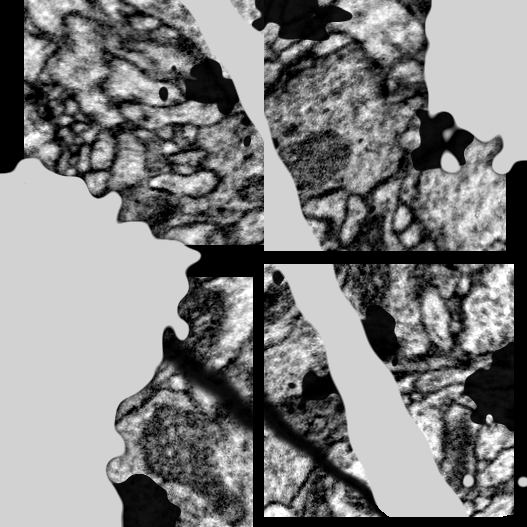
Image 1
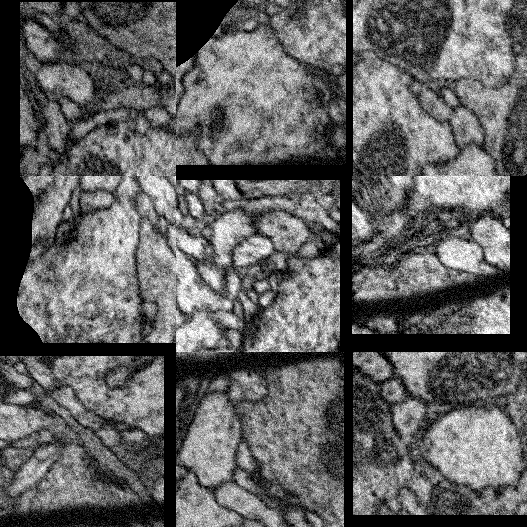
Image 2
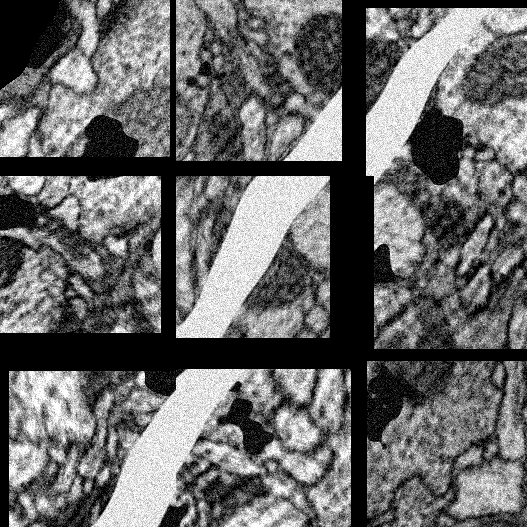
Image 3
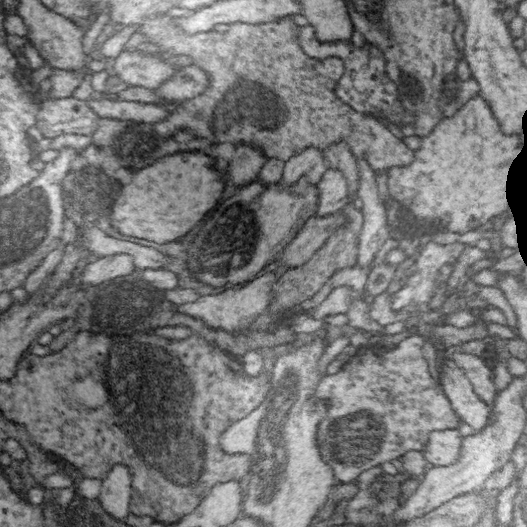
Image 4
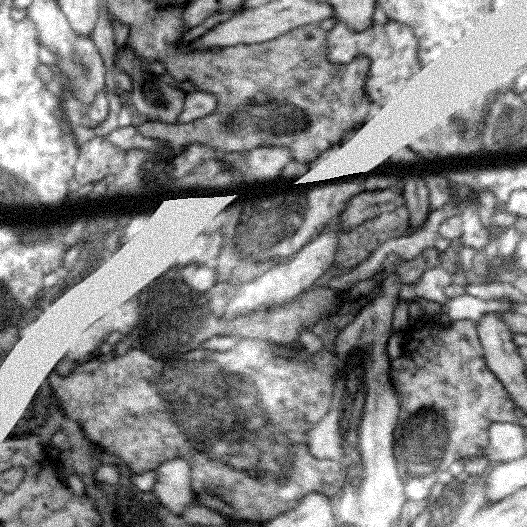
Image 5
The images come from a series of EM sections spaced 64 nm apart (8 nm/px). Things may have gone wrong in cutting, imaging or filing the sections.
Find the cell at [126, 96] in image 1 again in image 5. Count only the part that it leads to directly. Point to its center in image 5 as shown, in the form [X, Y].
[82, 8]

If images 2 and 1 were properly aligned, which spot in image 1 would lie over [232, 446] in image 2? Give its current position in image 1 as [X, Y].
[353, 34]

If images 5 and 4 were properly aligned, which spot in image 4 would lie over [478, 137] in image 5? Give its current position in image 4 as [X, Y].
[424, 106]

